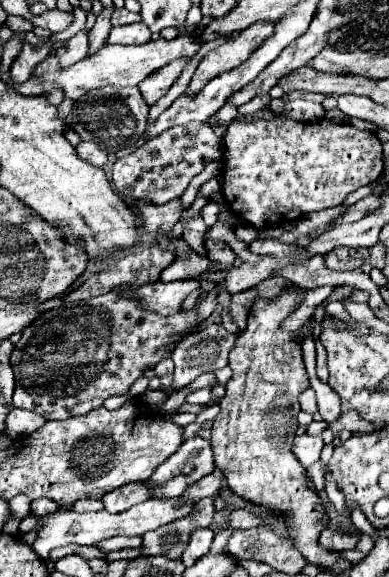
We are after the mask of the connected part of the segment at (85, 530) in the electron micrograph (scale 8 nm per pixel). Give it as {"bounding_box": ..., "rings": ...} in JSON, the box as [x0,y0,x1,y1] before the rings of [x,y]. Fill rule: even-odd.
{"bounding_box":[29,499,193,561],"rings":[[[149,499],[149,501],[143,501],[143,503],[135,505],[135,507],[131,507],[125,513],[117,513],[117,515],[105,513],[105,509],[97,511],[97,513],[75,513],[71,509],[59,509],[55,513],[45,515],[45,517],[29,513],[29,517],[37,519],[37,527],[39,527],[37,539],[33,543],[33,551],[43,561],[47,561],[49,551],[55,549],[55,547],[63,547],[63,545],[71,545],[71,543],[75,543],[75,545],[95,545],[101,539],[109,539],[109,537],[117,537],[117,535],[141,537],[147,531],[153,531],[153,529],[157,529],[161,525],[167,525],[167,523],[179,519],[179,517],[189,515],[189,511],[193,509],[191,503],[187,503],[183,507],[177,507],[177,503],[179,503],[179,499],[169,499],[169,501]]]}

